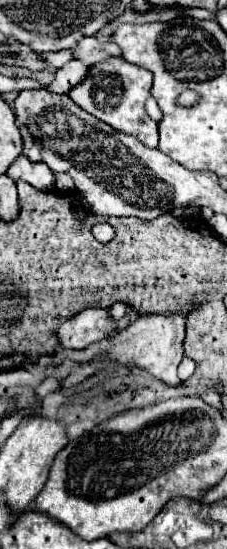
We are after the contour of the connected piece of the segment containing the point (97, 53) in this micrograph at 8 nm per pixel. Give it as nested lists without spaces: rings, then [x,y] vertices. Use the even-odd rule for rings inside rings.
[[[85,37],[77,49],[73,49],[75,59],[83,61],[83,63],[101,63],[107,57],[121,57],[121,49],[117,45],[103,45],[99,43],[95,37]]]

